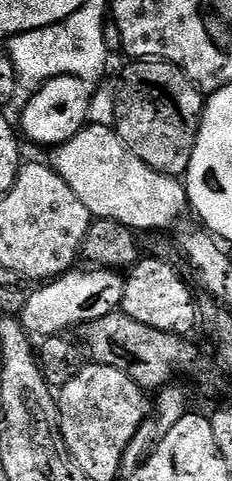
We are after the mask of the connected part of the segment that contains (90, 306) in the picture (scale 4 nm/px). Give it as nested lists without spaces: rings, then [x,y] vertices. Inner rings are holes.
[[[86,268],[83,274],[67,272],[60,278],[47,281],[35,294],[26,300],[24,322],[35,335],[62,336],[69,326],[78,326],[81,322],[95,324],[102,317],[117,311],[121,307],[126,292],[126,281],[119,271],[105,268]]]

